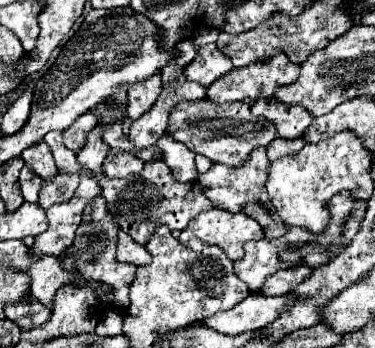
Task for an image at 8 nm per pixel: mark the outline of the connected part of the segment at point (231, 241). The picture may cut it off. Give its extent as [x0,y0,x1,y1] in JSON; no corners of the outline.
[178,208,262,260]

